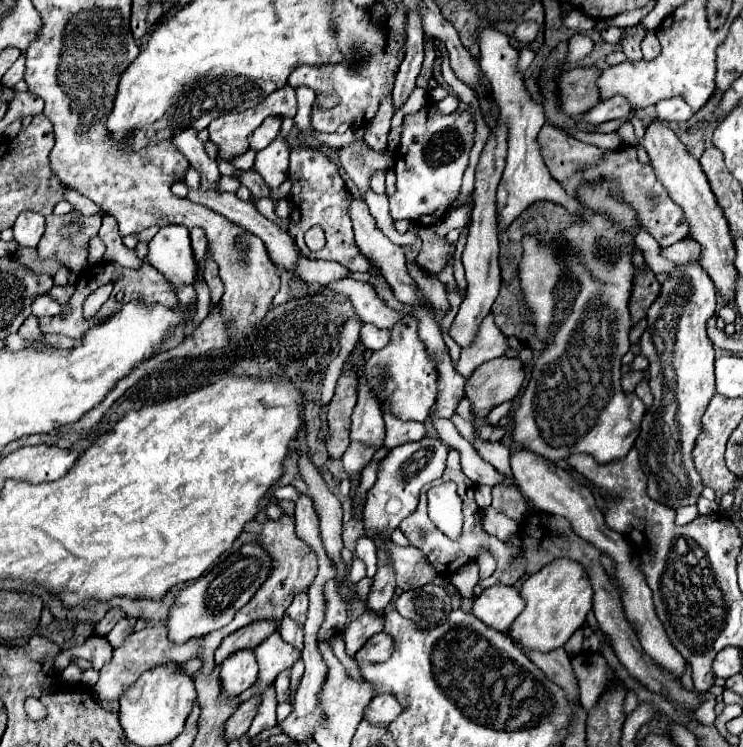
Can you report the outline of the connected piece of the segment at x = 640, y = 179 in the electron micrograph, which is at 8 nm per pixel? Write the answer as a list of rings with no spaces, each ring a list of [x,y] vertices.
[[[545,124],[539,134],[537,134],[537,144],[541,150],[541,156],[551,172],[551,176],[563,186],[567,194],[577,194],[579,186],[585,180],[599,180],[599,178],[615,178],[619,188],[621,188],[621,200],[631,204],[641,220],[641,226],[661,244],[661,246],[671,246],[679,240],[683,240],[689,234],[689,224],[683,216],[683,210],[669,198],[661,182],[657,180],[653,168],[649,164],[641,164],[637,160],[637,150],[635,146],[621,146],[617,150],[603,152],[597,146],[585,144],[575,140],[573,136],[563,134],[563,130]]]

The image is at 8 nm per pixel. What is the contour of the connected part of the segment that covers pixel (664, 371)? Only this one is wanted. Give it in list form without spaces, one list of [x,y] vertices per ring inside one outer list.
[[[697,262],[677,264],[669,272],[669,278],[661,284],[657,300],[651,304],[647,312],[649,326],[641,336],[641,354],[649,358],[649,386],[655,396],[655,402],[641,422],[641,434],[635,442],[635,448],[639,450],[645,472],[649,470],[649,490],[647,490],[649,496],[669,508],[697,504],[703,490],[701,478],[693,466],[691,450],[701,432],[699,422],[705,412],[705,404],[709,404],[711,396],[715,394],[715,374],[713,374],[715,350],[707,336],[707,320],[715,316],[715,306],[717,306],[715,286],[707,276],[707,272]]]

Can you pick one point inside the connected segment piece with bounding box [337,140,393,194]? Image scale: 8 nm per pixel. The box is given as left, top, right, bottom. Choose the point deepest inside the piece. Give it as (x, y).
(359, 161)

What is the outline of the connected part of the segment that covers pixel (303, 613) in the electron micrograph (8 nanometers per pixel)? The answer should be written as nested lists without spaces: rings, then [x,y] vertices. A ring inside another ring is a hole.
[[[301,592],[301,596],[295,596],[291,606],[287,608],[287,616],[291,620],[295,620],[297,624],[303,624],[305,618],[307,618],[307,608],[309,608],[309,598],[307,598],[307,592]]]

